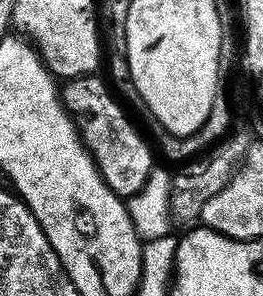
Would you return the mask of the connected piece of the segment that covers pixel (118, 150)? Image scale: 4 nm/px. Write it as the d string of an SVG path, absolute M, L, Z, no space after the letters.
M96 74L78 75L63 87L63 102L74 116L82 115L79 130L90 155L97 161L97 170L117 195L128 197L142 189L155 166L149 143L133 128L133 123L113 100L109 87Z

